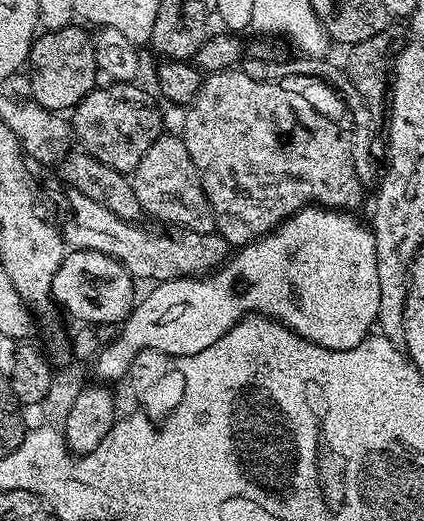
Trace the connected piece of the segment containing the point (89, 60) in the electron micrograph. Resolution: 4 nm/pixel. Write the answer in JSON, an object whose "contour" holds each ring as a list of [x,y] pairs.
{"contour":[[[70,25],[54,31],[42,30],[34,38],[29,51],[27,72],[29,87],[33,90],[32,102],[54,113],[69,113],[87,93],[98,86],[99,72],[95,61],[93,39],[84,31],[84,26]]]}

